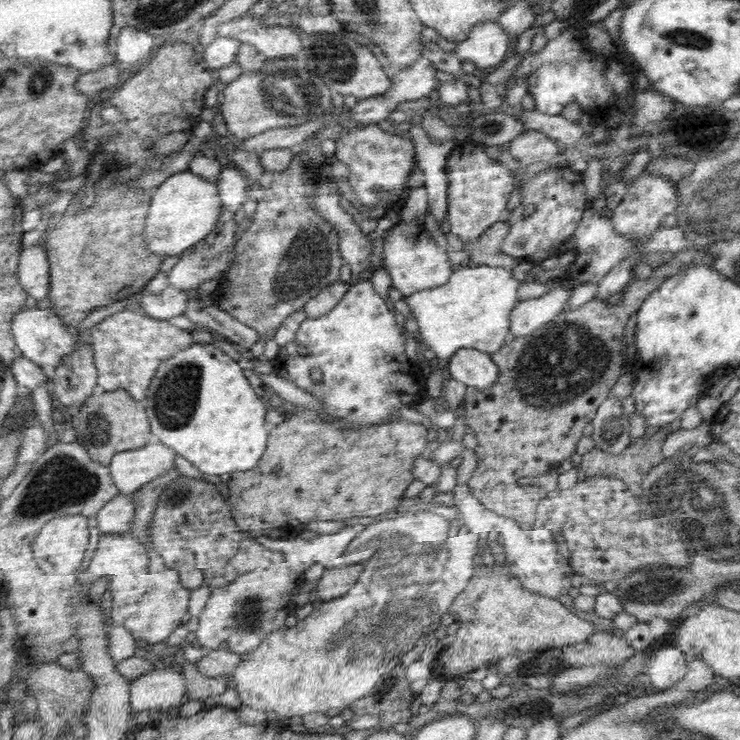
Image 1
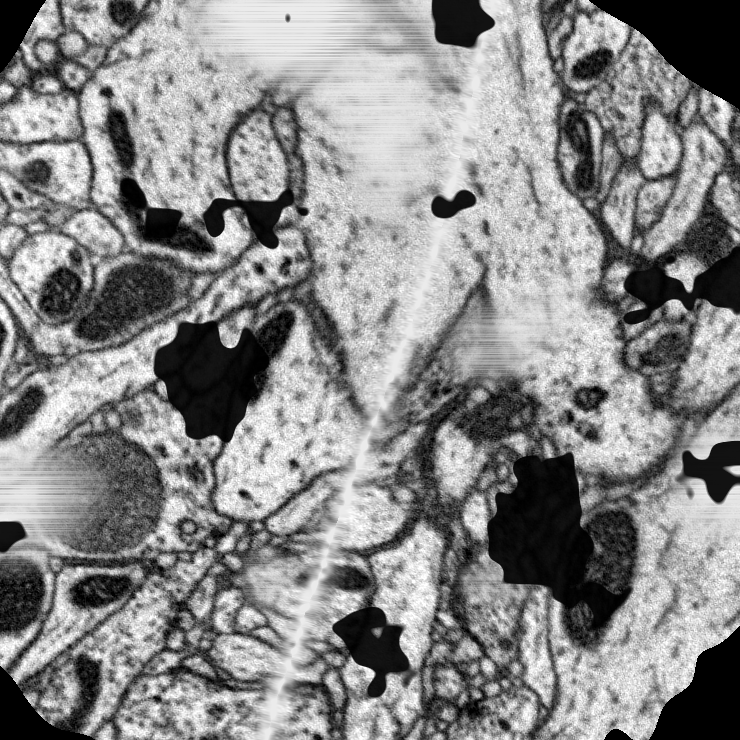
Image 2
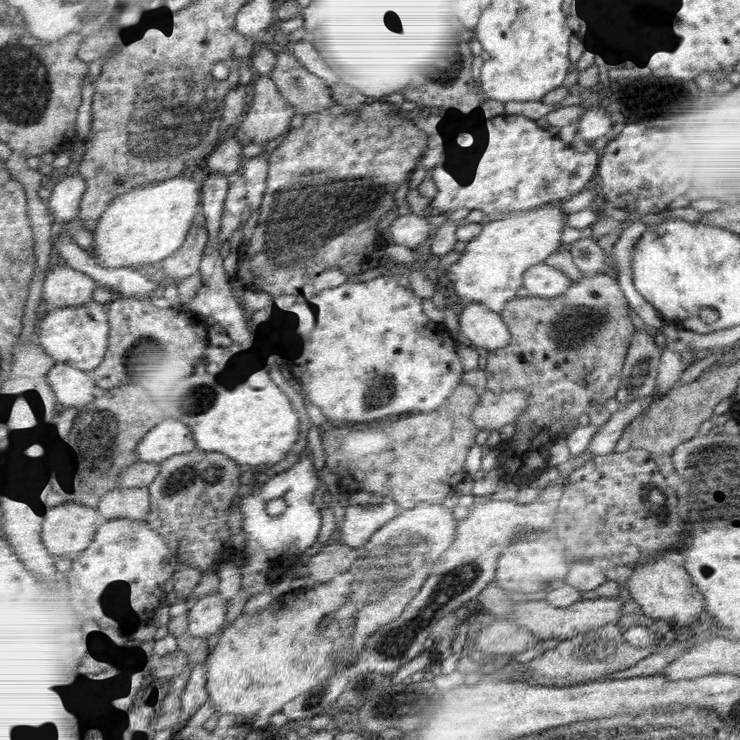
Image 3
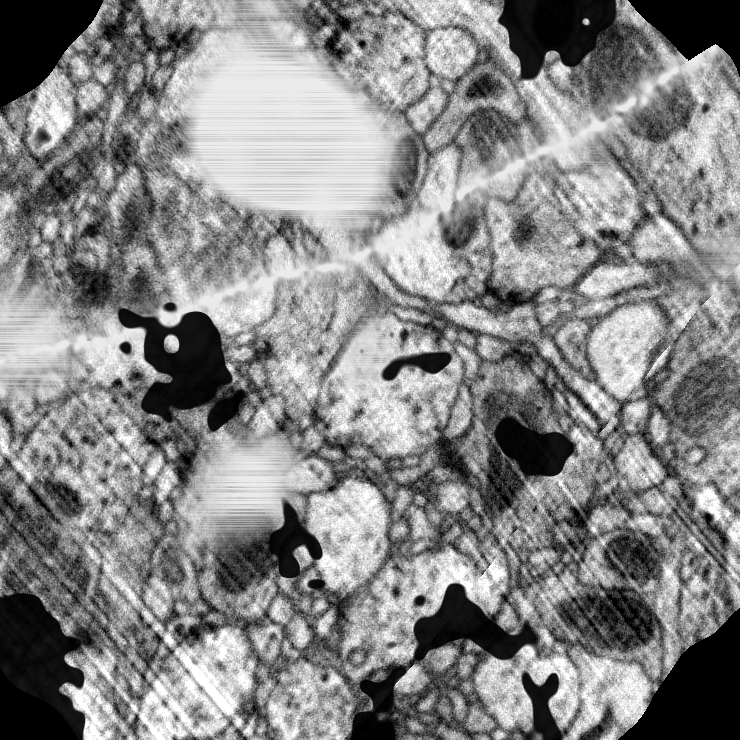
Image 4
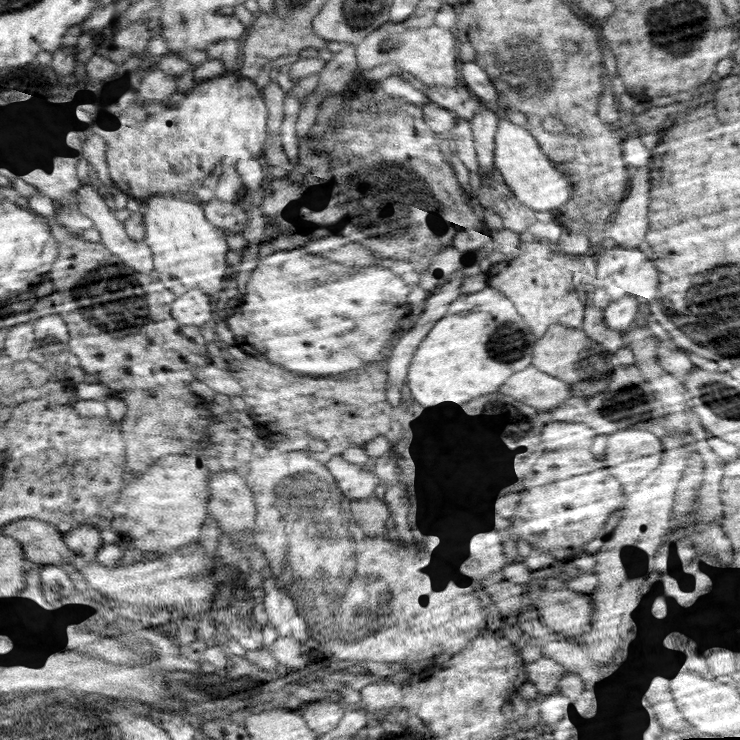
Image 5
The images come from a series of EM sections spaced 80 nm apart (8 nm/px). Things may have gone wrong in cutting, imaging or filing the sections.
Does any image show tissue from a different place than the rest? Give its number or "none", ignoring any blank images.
2

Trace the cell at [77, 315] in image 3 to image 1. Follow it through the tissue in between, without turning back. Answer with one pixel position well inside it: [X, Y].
[42, 335]

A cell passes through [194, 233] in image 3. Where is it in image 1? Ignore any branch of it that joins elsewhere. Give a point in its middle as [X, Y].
[209, 261]

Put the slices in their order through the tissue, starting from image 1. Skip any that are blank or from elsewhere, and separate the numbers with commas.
1, 5, 4, 3

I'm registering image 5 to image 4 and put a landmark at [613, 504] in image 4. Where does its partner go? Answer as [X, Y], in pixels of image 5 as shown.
[389, 52]

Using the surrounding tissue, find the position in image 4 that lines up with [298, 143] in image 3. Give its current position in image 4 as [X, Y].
[595, 462]

